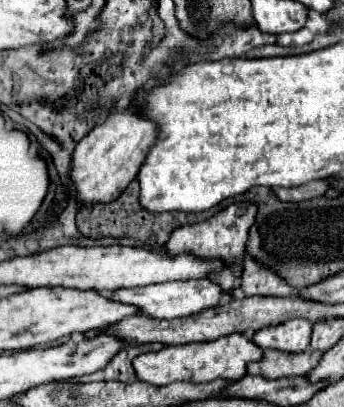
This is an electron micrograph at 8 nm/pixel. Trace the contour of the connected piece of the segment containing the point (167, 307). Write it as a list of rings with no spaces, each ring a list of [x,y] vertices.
[[[208,278],[176,280],[176,282],[162,282],[162,284],[150,284],[150,286],[138,286],[138,288],[120,288],[110,294],[110,300],[136,306],[138,312],[148,318],[170,320],[170,318],[190,316],[194,312],[200,312],[202,308],[214,308],[214,304],[220,302],[220,288]]]

